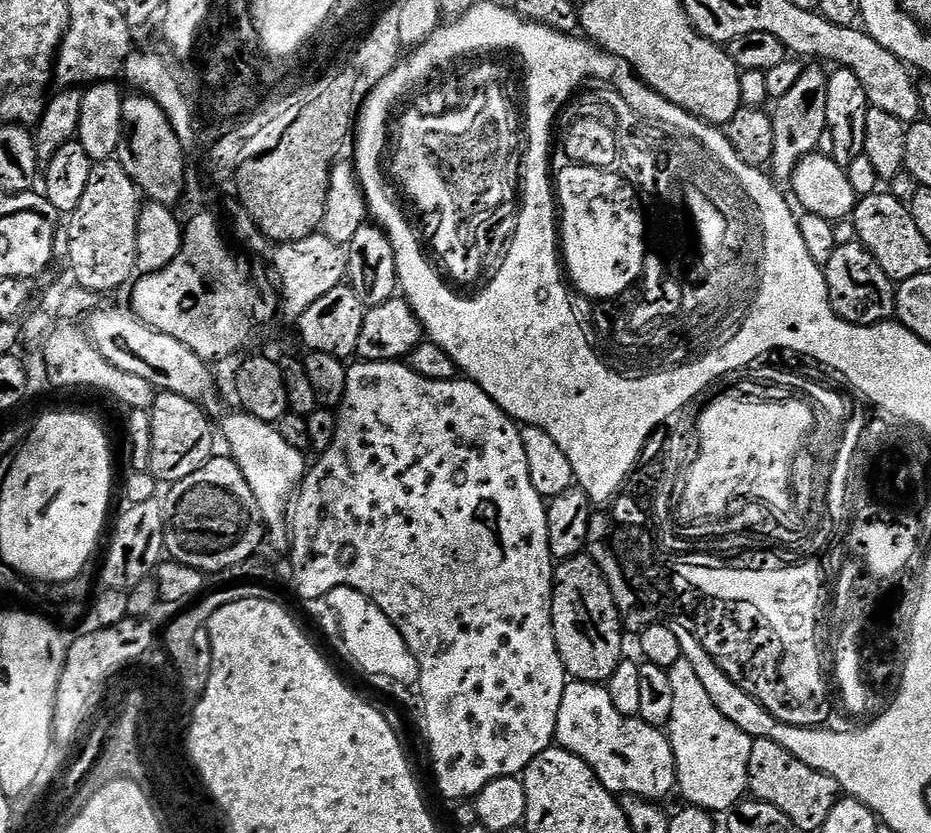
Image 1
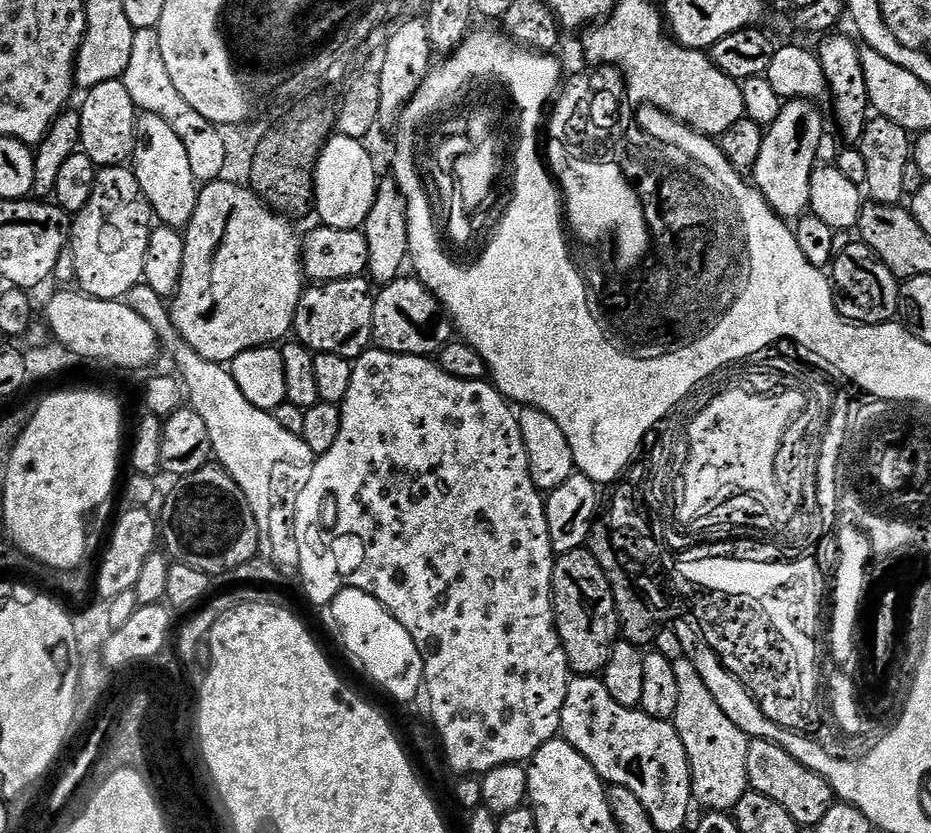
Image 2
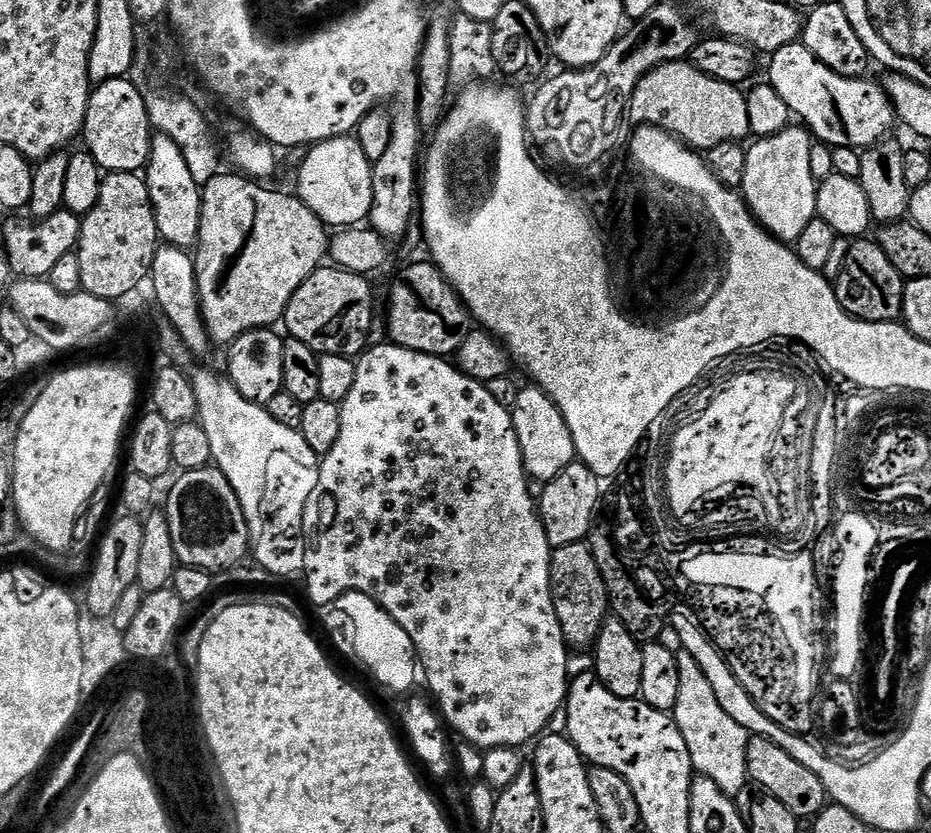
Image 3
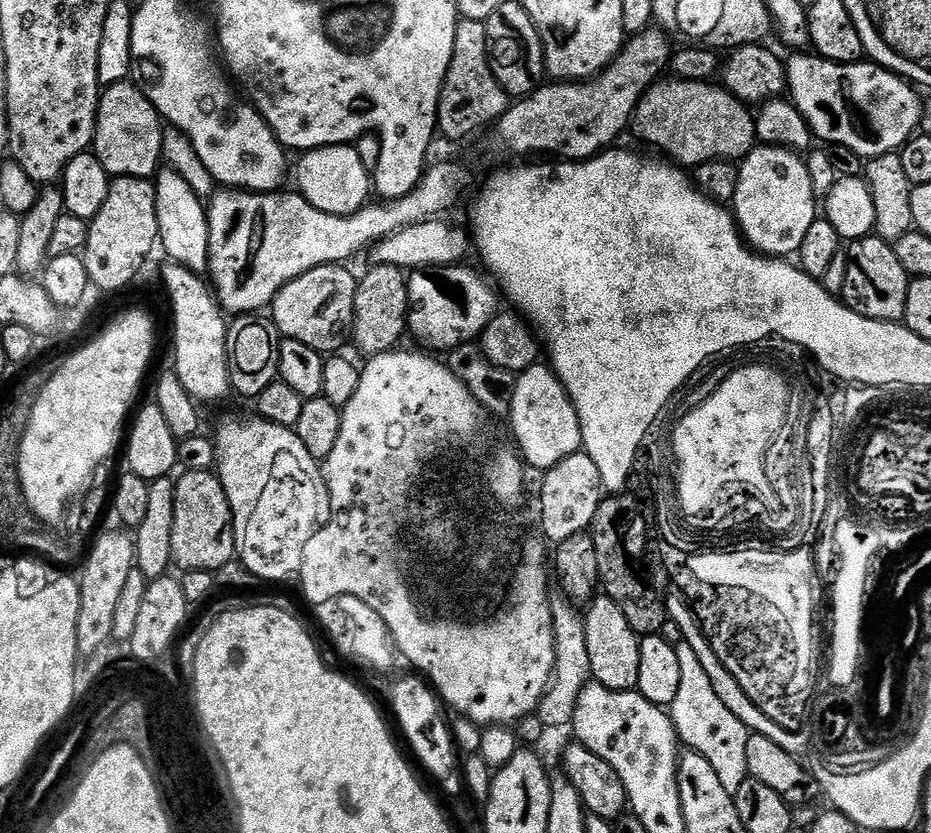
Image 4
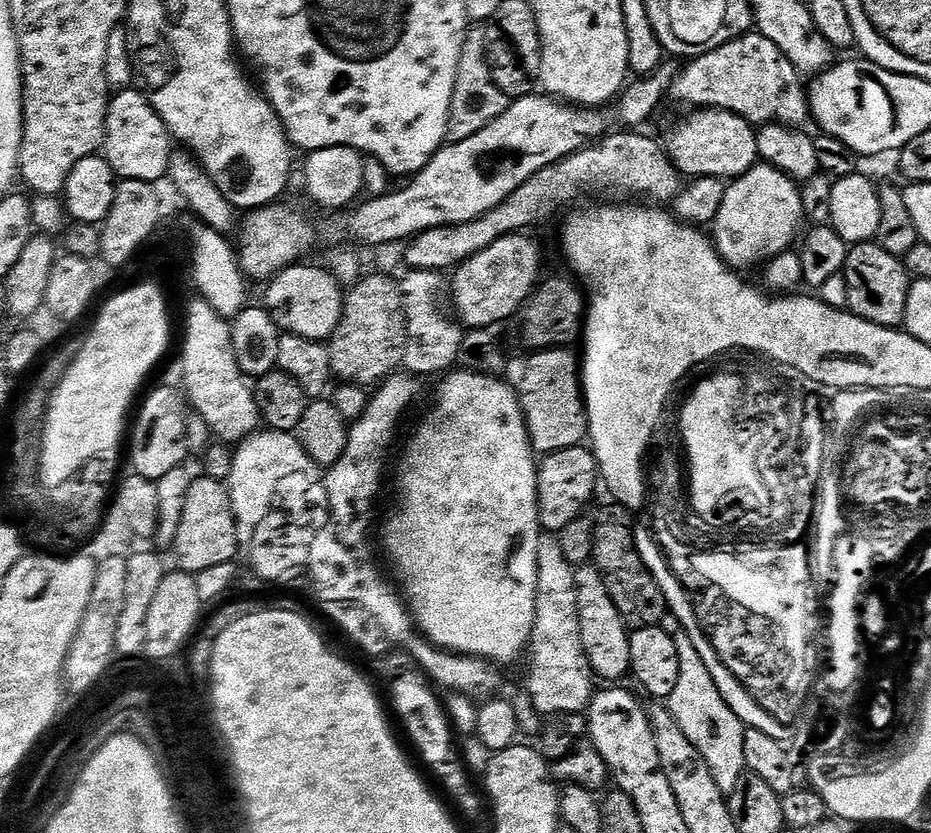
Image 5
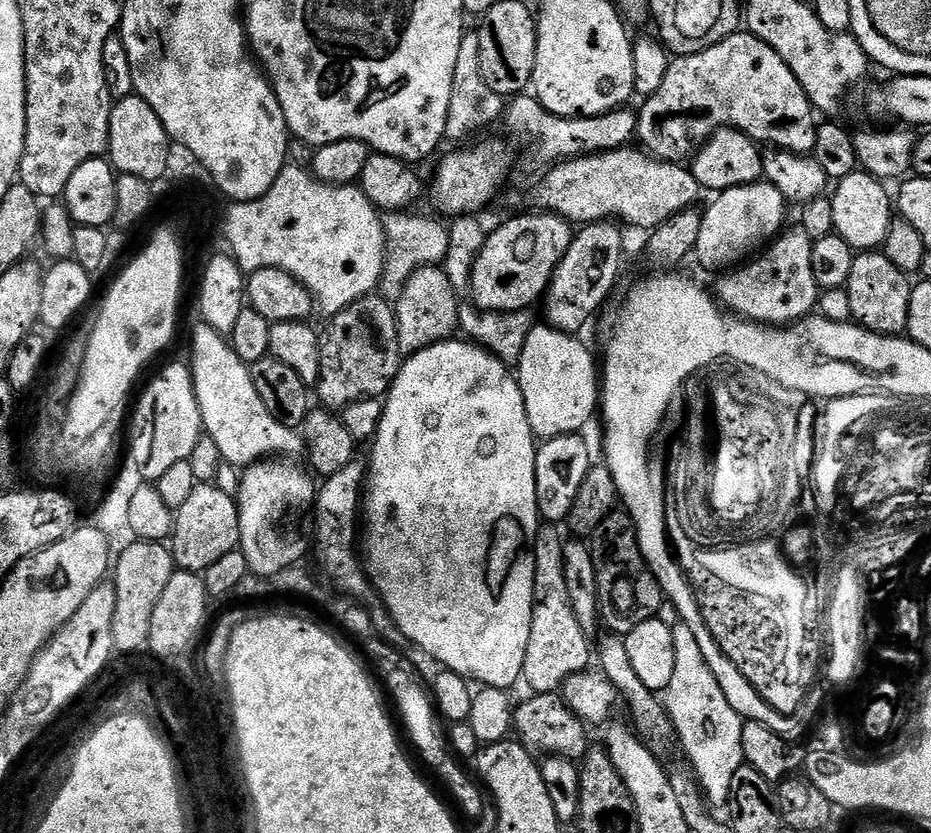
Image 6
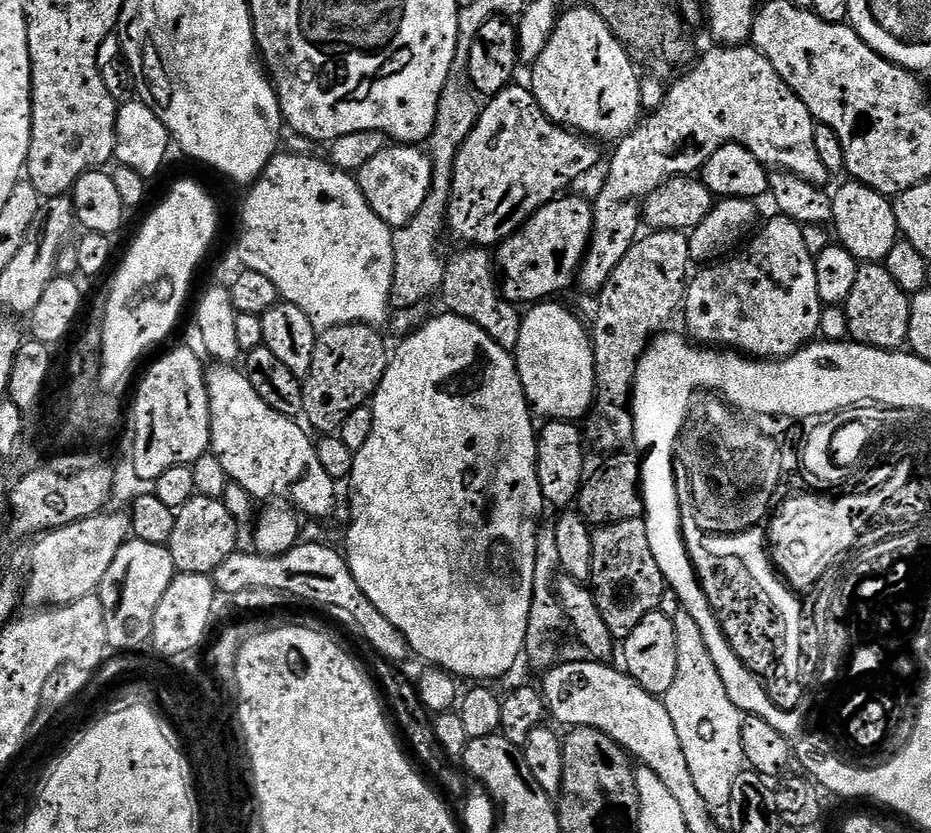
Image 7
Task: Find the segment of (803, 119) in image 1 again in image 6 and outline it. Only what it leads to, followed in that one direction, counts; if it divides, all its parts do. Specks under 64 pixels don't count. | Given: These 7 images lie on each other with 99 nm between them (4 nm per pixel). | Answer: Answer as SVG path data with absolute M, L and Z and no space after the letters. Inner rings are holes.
M757 182L734 186L719 193L713 200L716 201L708 209L703 209L702 231L698 234L694 249L694 260L708 272L720 274L737 267L745 258L751 257L757 250L775 240L785 227L786 202L782 194L778 194L778 190L770 183Z

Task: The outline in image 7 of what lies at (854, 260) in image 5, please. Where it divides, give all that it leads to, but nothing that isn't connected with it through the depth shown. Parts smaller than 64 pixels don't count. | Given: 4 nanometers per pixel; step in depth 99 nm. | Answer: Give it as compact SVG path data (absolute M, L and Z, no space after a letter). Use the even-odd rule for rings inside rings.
M861 263L858 278L854 281L854 286L850 290L850 298L844 301L842 307L850 322L849 337L855 343L865 344L871 348L886 348L889 350L900 350L907 345L912 302L909 293L904 292L902 286L898 286L898 282L894 282L894 278L890 278L890 270L886 270L883 263Z

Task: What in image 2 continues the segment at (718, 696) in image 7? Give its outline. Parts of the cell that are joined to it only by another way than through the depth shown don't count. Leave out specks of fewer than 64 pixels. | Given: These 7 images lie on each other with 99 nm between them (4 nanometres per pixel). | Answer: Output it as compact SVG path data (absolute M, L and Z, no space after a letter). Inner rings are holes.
M687 658L675 661L674 675L678 677L678 710L674 723L682 738L682 746L686 746L686 754L692 771L692 794L701 809L713 812L728 812L735 809L738 798L749 791L750 785L746 774L746 750L750 737L718 707L710 690L706 690L706 682L698 670Z

